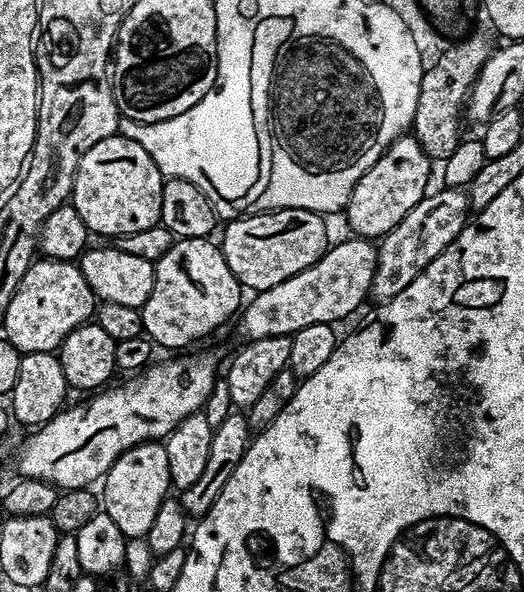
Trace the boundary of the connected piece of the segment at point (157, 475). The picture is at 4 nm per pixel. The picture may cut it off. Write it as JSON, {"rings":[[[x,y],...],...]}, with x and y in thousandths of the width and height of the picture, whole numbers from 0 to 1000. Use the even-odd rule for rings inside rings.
{"rings":[[[313,747],[267,748],[242,758],[242,765],[227,770],[219,785],[212,785],[200,801],[197,821],[200,824],[189,829],[197,868],[212,873],[219,887],[227,887],[240,912],[282,905],[288,887],[296,882],[296,867],[303,867],[303,853],[311,853],[326,829]]]}

